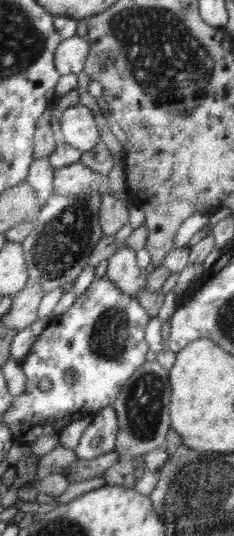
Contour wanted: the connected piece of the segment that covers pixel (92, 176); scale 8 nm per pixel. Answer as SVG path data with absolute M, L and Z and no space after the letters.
M82 161L55 169L54 194L77 196L81 194L109 194L108 176L98 174L85 166Z

